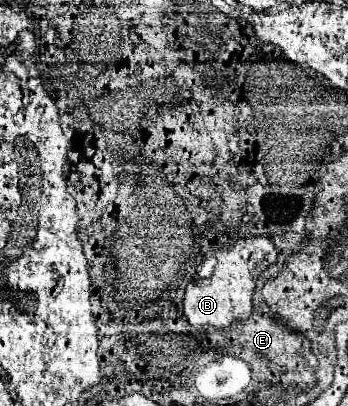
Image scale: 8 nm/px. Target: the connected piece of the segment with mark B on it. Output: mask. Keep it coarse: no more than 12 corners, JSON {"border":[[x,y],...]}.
{"border":[[265,236],[207,258],[185,290],[199,332],[225,332],[253,312],[257,280],[275,262]]}

